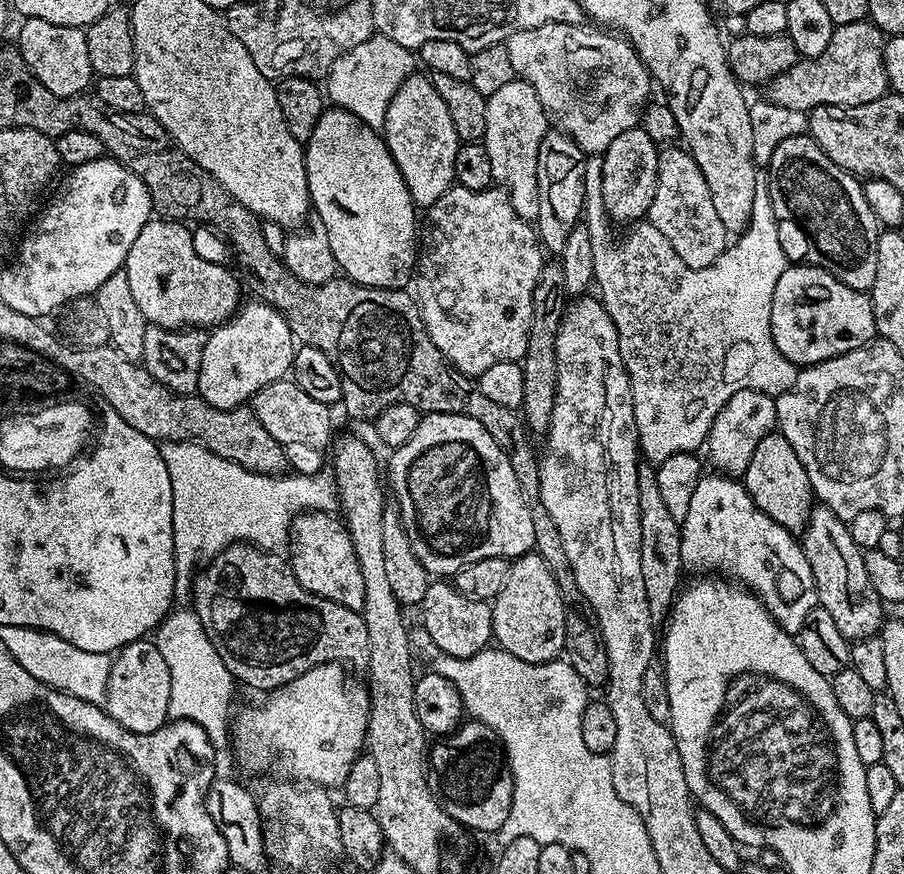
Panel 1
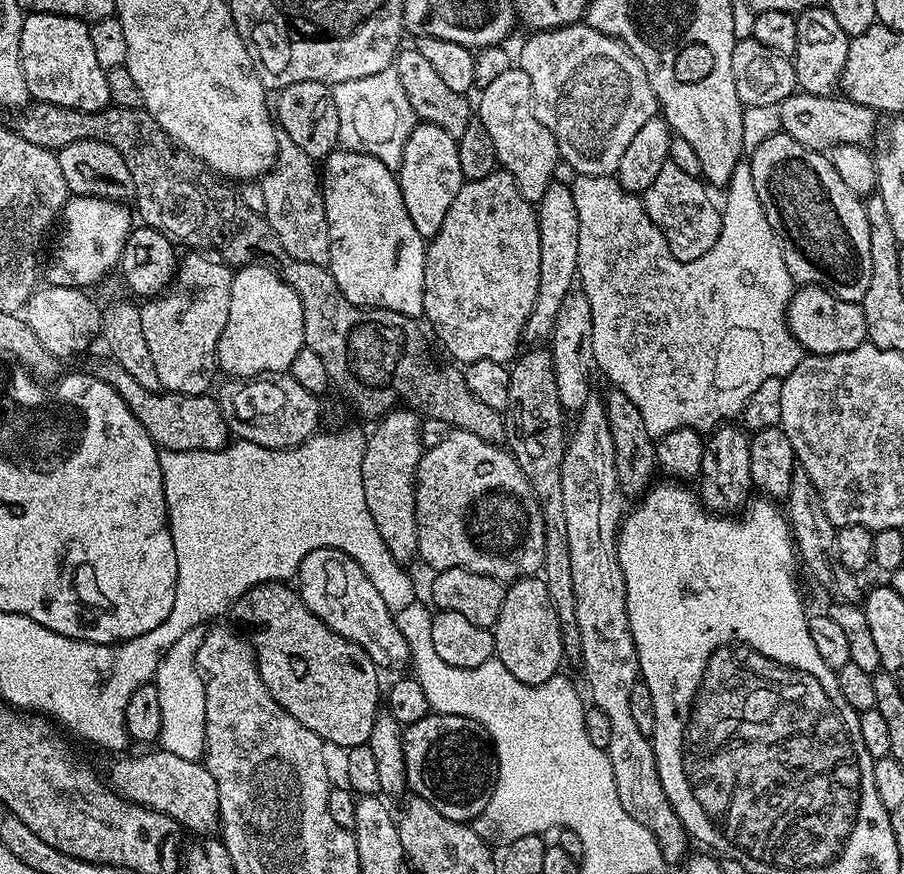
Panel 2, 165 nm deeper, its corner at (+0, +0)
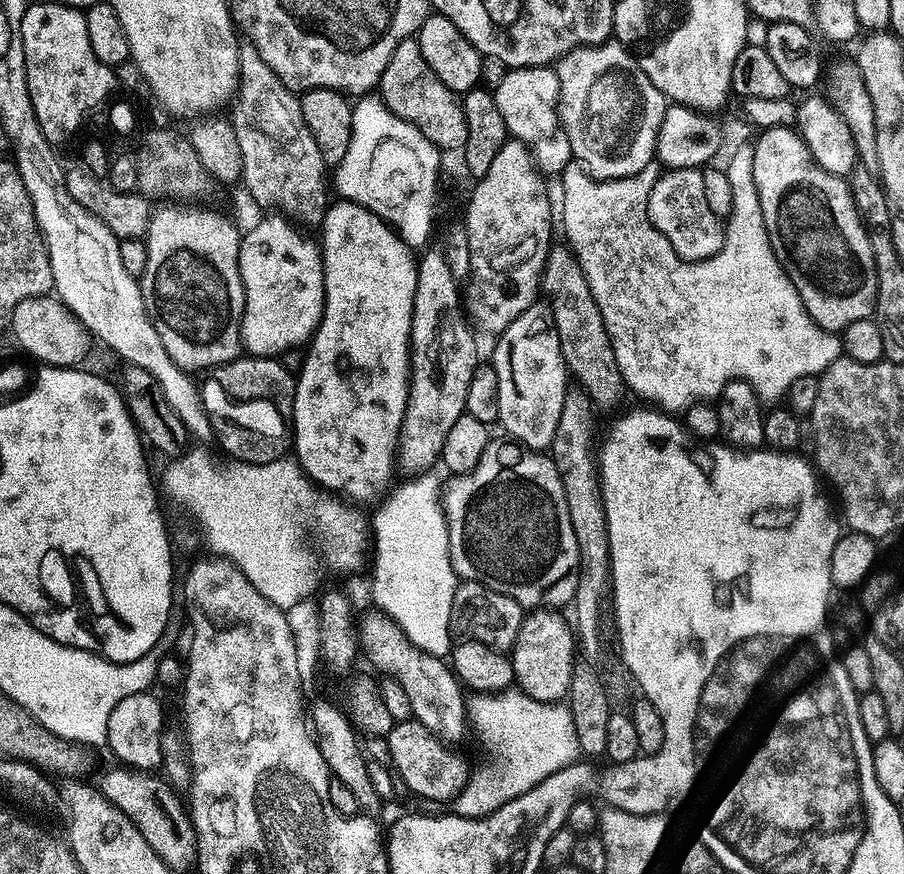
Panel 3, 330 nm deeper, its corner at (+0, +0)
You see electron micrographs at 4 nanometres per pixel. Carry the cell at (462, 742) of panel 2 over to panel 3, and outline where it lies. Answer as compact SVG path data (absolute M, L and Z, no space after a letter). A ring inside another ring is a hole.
M416 719L393 723L386 737L388 760L395 775L413 792L424 800L450 802L468 784L470 767L452 748L443 744L441 737Z

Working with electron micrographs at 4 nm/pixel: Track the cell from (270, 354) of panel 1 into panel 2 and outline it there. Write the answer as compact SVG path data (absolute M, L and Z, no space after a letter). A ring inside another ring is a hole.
M258 263L245 264L244 267L235 269L232 277L232 285L230 286L230 314L227 315L226 326L218 338L216 363L219 371L228 378L251 378L253 376L266 376L274 372L287 373L291 362L294 361L294 356L298 354L302 347L304 347L304 327L302 326L302 302L298 298L298 294L294 294L294 290L290 290L290 286L286 286L286 282L277 272L272 272L269 268L264 268Z

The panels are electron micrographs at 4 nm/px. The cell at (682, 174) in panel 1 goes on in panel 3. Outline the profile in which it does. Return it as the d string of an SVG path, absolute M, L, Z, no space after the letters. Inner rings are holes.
M669 168L656 177L648 199L652 225L682 260L705 260L724 244L721 217L712 213L703 194L704 175L700 168Z

